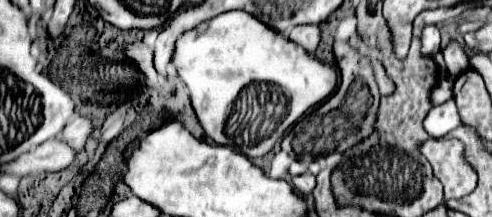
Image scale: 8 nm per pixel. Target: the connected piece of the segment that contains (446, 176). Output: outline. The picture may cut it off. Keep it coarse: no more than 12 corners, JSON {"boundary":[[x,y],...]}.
{"boundary":[[431,138],[419,152],[433,166],[446,200],[475,188],[463,144]]}

